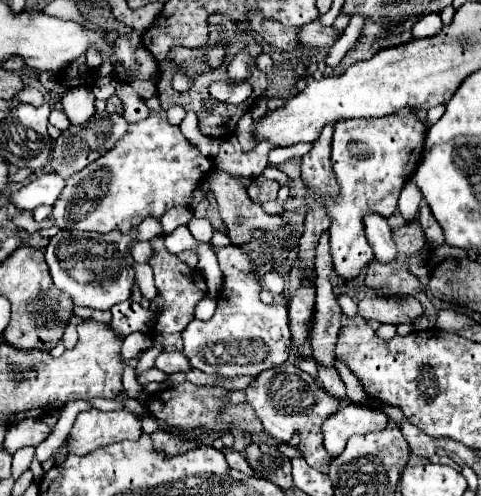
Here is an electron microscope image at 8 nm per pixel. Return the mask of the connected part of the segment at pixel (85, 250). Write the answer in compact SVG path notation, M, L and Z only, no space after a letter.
M145 219L139 227L131 233L83 233L77 229L59 231L51 237L49 247L45 249L45 259L53 277L53 283L59 291L67 293L75 305L91 307L91 309L111 309L115 303L131 299L133 285L135 285L135 269L131 247L139 241L149 241L151 237L161 235L161 227L157 219Z

